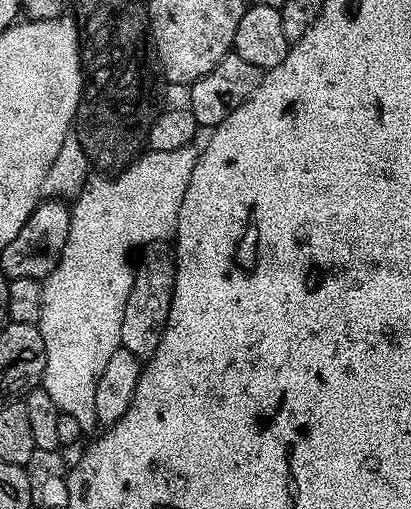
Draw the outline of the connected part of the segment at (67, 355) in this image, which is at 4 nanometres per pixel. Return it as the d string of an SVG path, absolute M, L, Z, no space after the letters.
M195 143L178 150L145 151L127 168L115 174L89 175L71 201L70 234L66 238L58 266L54 266L48 279L43 281L42 314L38 327L42 342L46 342L46 370L42 387L46 394L50 394L50 398L54 398L54 406L58 406L61 413L70 414L70 418L78 421L81 433L97 431L94 410L96 383L102 370L106 370L106 362L110 362L110 354L121 347L122 314L126 314L126 298L130 298L134 271L133 261L128 261L128 255L143 249L145 244L163 241L167 232L168 235L175 233L178 210L182 206L182 198L186 198L186 186L190 186L197 155Z

